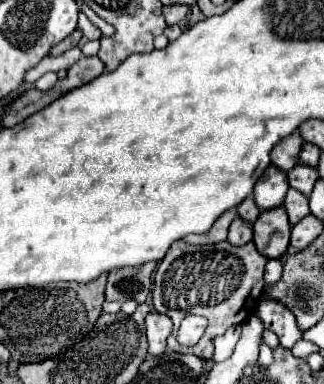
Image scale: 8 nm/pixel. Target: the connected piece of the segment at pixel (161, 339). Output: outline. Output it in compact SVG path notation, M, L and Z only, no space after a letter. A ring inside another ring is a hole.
M150 312L146 316L146 334L148 334L148 352L160 356L166 350L166 340L172 334L172 320L164 314Z

